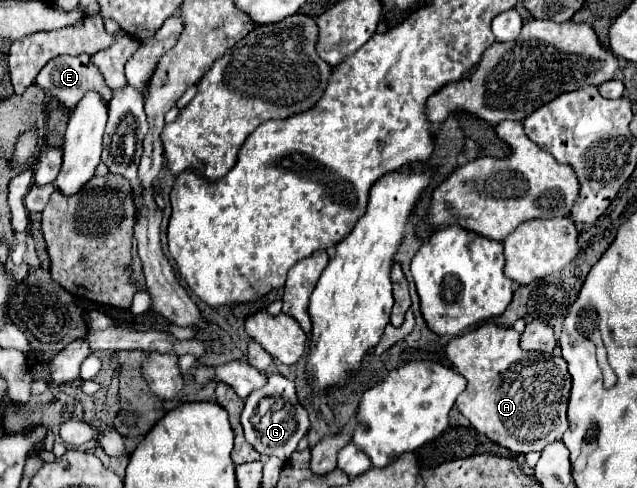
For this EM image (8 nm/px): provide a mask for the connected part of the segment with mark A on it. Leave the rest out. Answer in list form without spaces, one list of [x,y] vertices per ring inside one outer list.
[[[487,322],[475,330],[455,336],[445,350],[451,364],[459,370],[459,374],[467,378],[467,388],[457,396],[457,408],[477,432],[485,434],[489,440],[517,454],[527,454],[533,450],[539,452],[549,442],[561,440],[563,432],[567,430],[567,402],[571,390],[567,362],[561,356],[541,356],[537,352],[535,356],[527,354],[519,348],[519,332],[515,332],[513,328],[499,328],[493,322]]]

